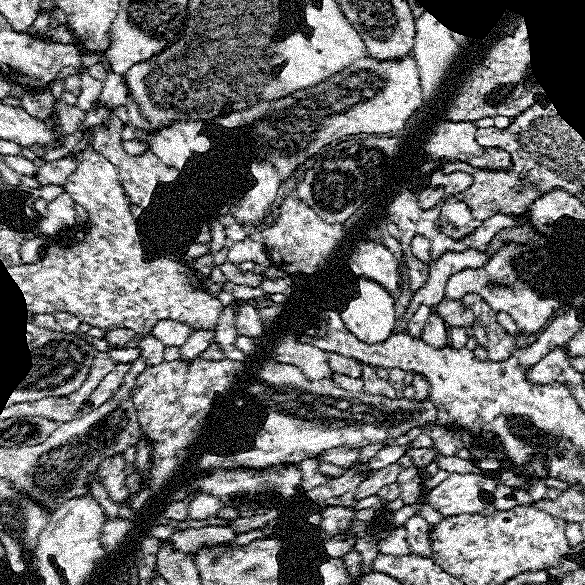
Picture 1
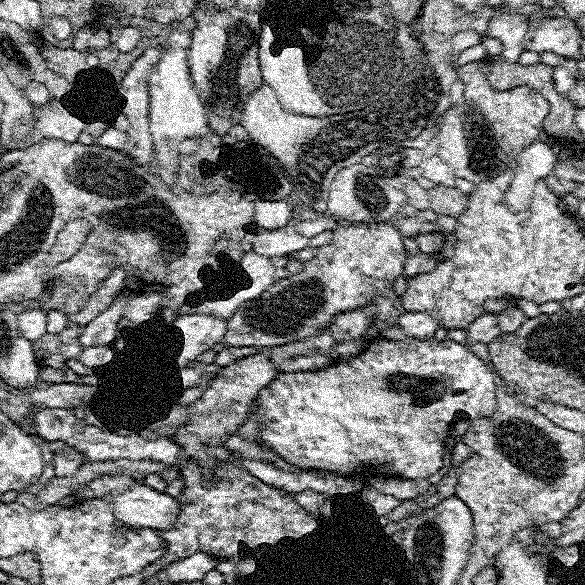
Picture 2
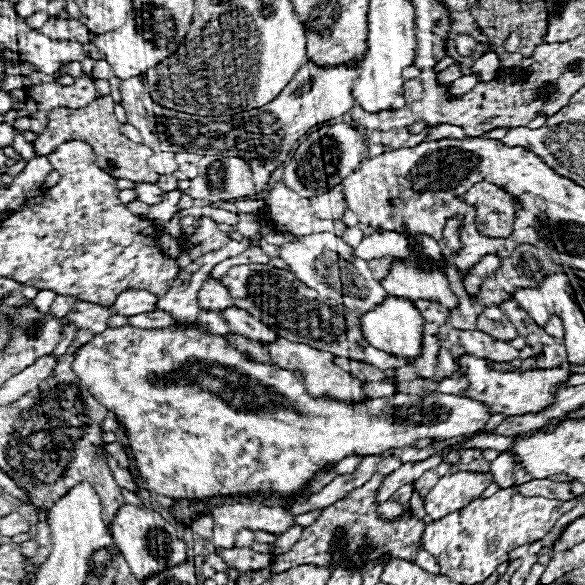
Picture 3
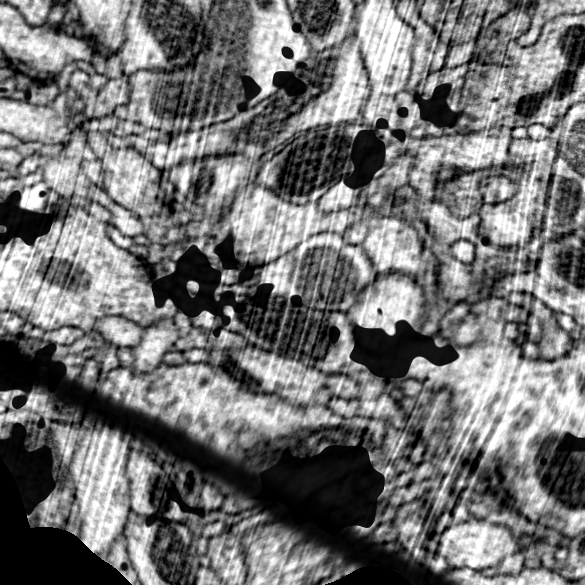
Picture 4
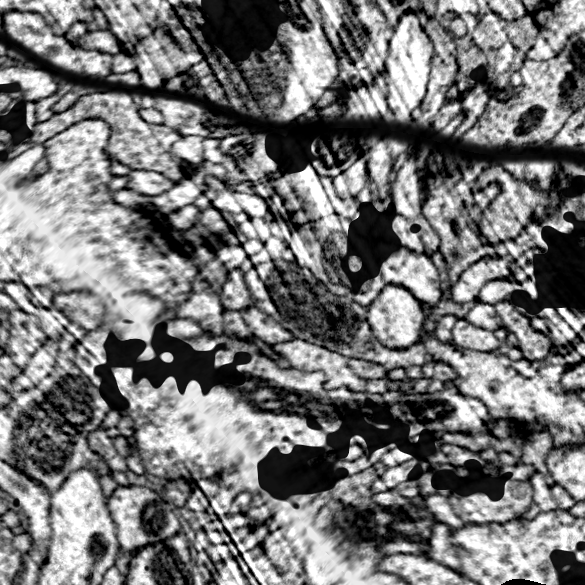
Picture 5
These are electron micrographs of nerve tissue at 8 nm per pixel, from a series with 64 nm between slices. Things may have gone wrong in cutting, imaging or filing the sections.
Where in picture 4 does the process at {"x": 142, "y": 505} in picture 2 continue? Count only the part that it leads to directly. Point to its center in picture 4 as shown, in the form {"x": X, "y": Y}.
{"x": 475, "y": 546}

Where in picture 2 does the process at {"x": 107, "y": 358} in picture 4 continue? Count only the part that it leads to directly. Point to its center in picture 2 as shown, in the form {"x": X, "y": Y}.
{"x": 486, "y": 328}

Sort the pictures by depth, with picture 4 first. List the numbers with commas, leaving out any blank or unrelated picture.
4, 1, 5, 3, 2

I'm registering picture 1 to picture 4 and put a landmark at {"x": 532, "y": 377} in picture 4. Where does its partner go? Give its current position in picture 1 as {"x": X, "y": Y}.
{"x": 482, "y": 375}

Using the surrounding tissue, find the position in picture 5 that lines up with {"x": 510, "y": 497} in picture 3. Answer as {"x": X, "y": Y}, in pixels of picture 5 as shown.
{"x": 558, "y": 517}

